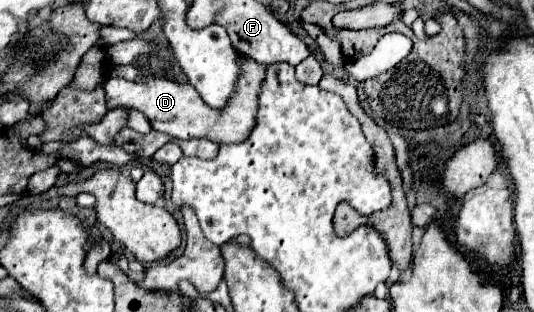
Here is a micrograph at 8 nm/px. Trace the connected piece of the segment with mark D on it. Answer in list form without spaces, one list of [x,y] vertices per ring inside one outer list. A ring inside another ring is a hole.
[[[240,58],[240,66],[244,74],[240,76],[236,94],[232,96],[232,102],[224,108],[224,112],[212,110],[202,102],[202,98],[196,94],[196,90],[190,84],[172,82],[168,78],[158,76],[146,76],[142,82],[130,82],[124,78],[108,78],[104,82],[106,90],[106,102],[108,108],[126,108],[126,110],[138,110],[144,116],[148,116],[154,130],[164,132],[172,138],[190,140],[190,138],[208,138],[212,142],[240,142],[252,132],[252,124],[256,120],[256,94],[260,88],[260,82],[264,78],[264,66],[258,62],[252,62],[250,58]]]

